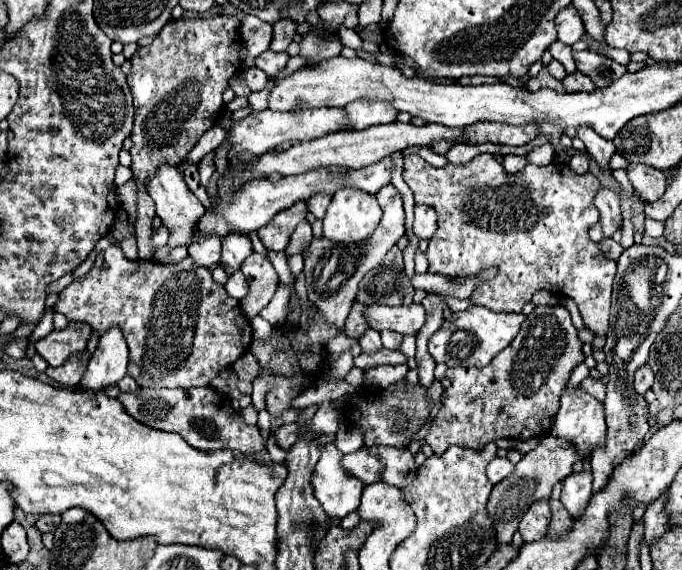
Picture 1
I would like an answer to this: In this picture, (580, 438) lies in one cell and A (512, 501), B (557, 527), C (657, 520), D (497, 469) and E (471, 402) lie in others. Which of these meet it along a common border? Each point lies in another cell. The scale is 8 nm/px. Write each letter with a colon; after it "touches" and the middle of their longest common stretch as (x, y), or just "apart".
A: touches (568, 443)
B: apart
C: apart
D: apart
E: touches (556, 411)

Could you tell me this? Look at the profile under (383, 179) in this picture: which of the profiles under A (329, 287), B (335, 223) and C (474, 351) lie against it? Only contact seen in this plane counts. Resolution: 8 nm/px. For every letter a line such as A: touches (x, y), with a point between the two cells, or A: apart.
A: touches (381, 187)
B: touches (360, 189)
C: apart

